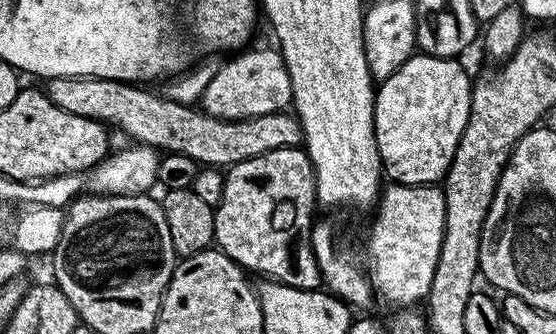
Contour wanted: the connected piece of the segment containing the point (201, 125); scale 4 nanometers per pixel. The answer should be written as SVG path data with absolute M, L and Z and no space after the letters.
M54 76L46 84L49 85L44 85L43 91L49 95L55 106L59 106L59 110L67 110L67 114L79 114L83 118L99 120L111 126L115 124L130 136L130 141L160 150L162 153L187 154L187 158L191 158L198 166L212 166L225 170L239 162L259 158L259 154L267 154L280 148L299 148L303 144L301 122L289 110L263 114L262 117L247 118L243 121L223 121L196 107L169 101L156 91L147 92L141 89L144 87L122 80L104 80L94 76Z

